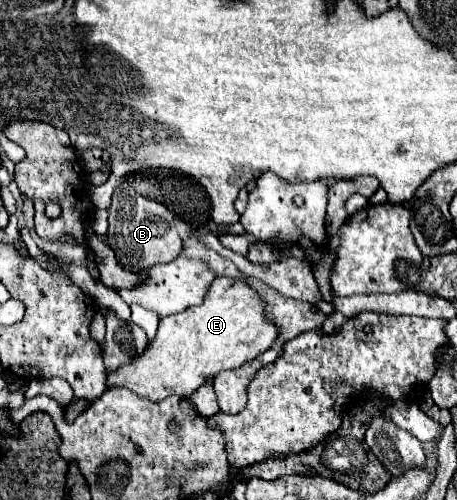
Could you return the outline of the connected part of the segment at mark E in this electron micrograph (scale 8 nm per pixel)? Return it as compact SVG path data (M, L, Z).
M217 277L201 305L161 319L157 337L145 353L131 365L109 373L107 387L127 387L149 401L163 401L169 395L189 397L219 371L237 369L261 351L267 351L277 335L277 325L267 319L263 299L249 283L233 277Z

